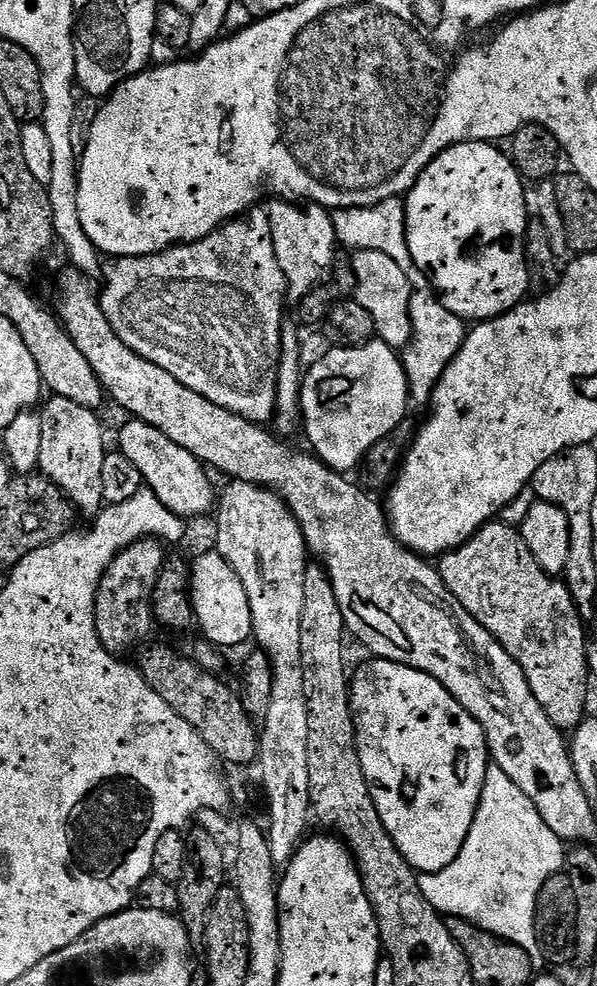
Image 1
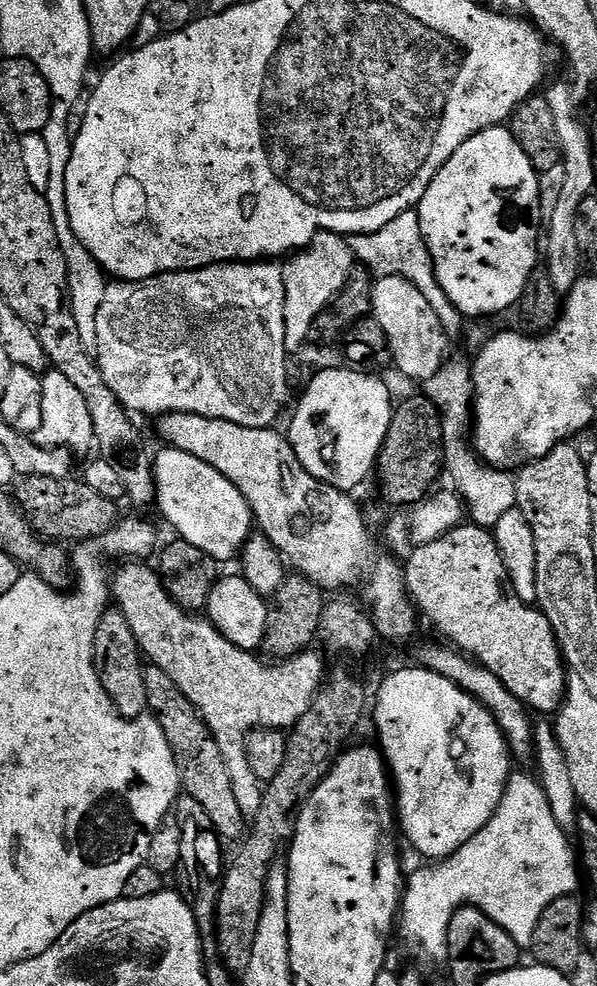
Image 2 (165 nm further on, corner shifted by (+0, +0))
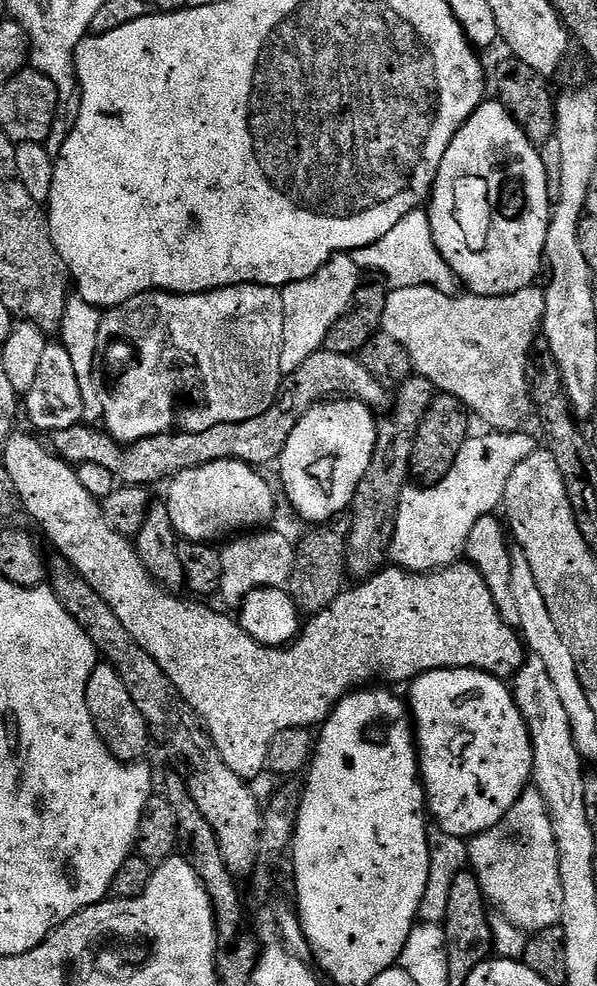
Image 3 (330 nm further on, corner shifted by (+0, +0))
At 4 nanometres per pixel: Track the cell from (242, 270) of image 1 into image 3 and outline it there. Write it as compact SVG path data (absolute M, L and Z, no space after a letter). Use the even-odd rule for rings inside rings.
M239 284L238 286L230 286L229 288L219 288L213 292L195 292L194 294L186 294L181 296L178 292L147 292L146 294L138 294L134 298L130 298L130 302L122 302L117 308L109 308L103 313L104 321L100 327L98 334L98 354L96 366L96 383L100 389L100 394L104 399L104 418L102 421L103 427L108 435L114 437L119 444L133 444L139 440L145 440L151 436L157 436L163 432L171 432L177 427L176 419L179 418L182 423L183 431L197 432L198 430L210 430L210 426L218 426L226 422L246 422L250 418L258 418L258 414L266 414L266 410L270 410L270 406L274 406L276 395L280 393L280 385L282 383L282 334L284 333L284 307L282 306L283 291L270 286L262 286L261 284Z

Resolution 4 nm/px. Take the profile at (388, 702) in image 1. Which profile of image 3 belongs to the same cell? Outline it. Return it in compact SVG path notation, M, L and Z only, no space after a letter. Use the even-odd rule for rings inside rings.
M439 668L423 672L411 681L410 688L410 716L418 745L420 779L424 782L426 808L435 827L465 838L490 830L502 822L532 779L532 739L511 687L501 677L473 668Z

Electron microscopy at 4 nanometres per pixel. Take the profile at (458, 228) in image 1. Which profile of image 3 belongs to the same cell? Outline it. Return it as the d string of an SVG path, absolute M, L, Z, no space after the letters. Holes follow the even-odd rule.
M485 102L476 108L450 142L432 186L432 208L427 209L427 214L442 258L469 293L509 296L537 283L536 275L545 267L544 247L550 219L548 168L540 152L499 102Z

